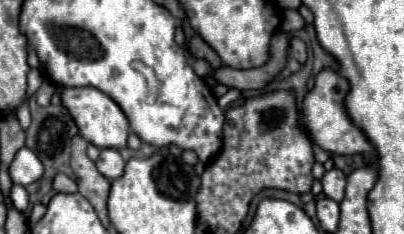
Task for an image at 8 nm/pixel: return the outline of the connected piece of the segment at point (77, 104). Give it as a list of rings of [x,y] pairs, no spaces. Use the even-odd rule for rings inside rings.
[[[86,86],[86,88],[64,88],[62,92],[62,104],[68,108],[68,112],[72,112],[72,118],[76,120],[76,126],[80,130],[80,136],[98,146],[98,148],[126,148],[128,144],[128,136],[130,136],[130,124],[124,116],[124,112],[120,110],[120,106],[104,92]]]

